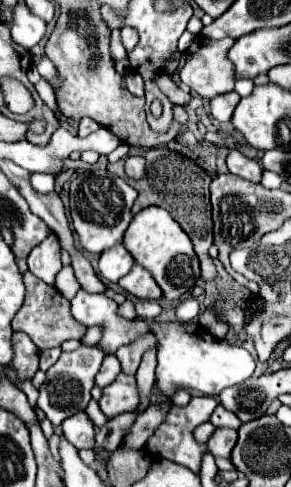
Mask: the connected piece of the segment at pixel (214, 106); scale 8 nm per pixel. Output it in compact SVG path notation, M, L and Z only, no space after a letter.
M229 92L229 94L215 96L215 98L211 98L211 102L209 102L209 112L211 112L211 116L213 116L217 122L229 122L239 100L241 100L241 96L239 96L237 92Z

